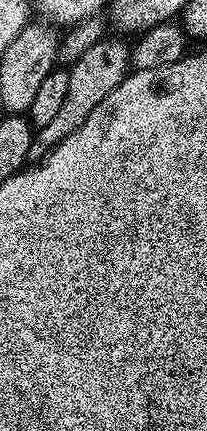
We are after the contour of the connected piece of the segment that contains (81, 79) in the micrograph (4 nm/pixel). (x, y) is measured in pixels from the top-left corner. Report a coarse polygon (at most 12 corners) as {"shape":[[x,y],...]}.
{"shape":[[120,36],[87,47],[68,66],[67,95],[36,130],[30,162],[43,161],[87,123],[129,76]]}

